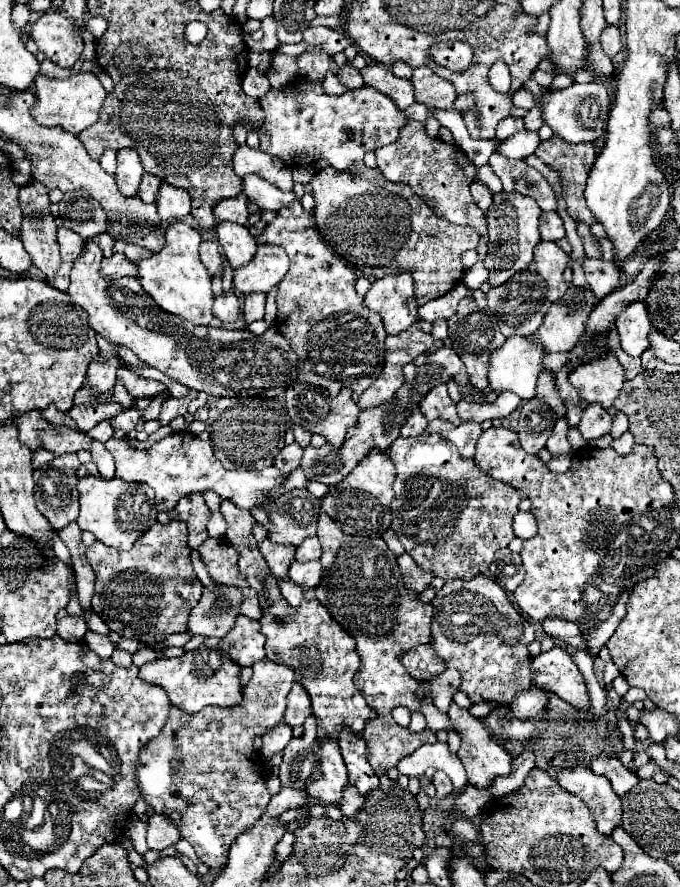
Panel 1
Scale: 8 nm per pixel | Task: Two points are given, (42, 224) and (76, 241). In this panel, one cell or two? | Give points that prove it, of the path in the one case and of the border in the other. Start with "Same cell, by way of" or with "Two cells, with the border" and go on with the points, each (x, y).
Two cells, with the border (58, 227), (57, 241), (59, 242), (60, 256), (62, 262)

